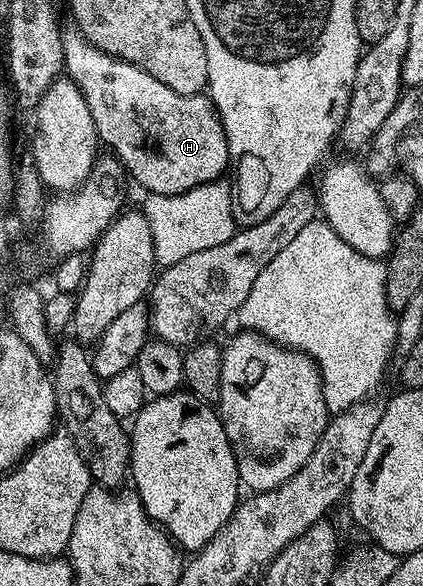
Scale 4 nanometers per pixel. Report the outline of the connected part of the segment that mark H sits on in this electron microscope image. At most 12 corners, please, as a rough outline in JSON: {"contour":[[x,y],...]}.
{"contour":[[62,31],[99,143],[151,194],[227,173],[205,93]]}

